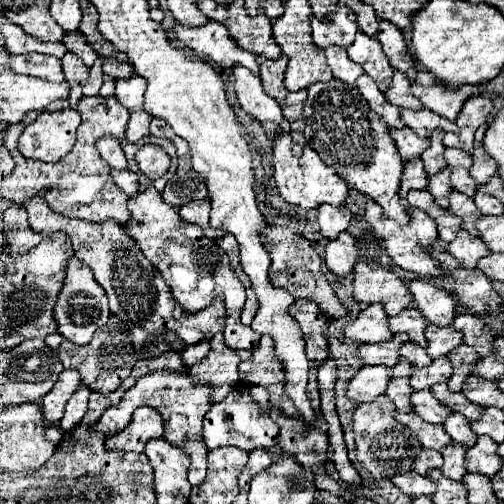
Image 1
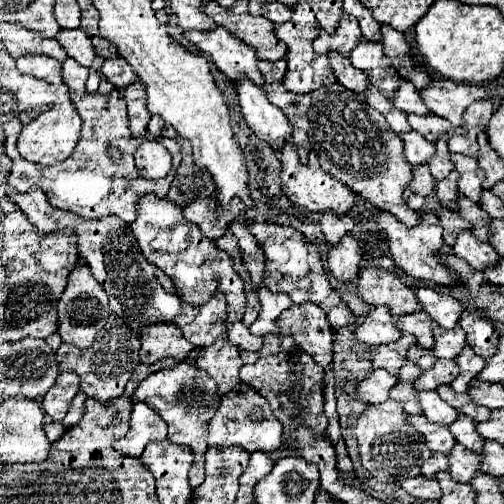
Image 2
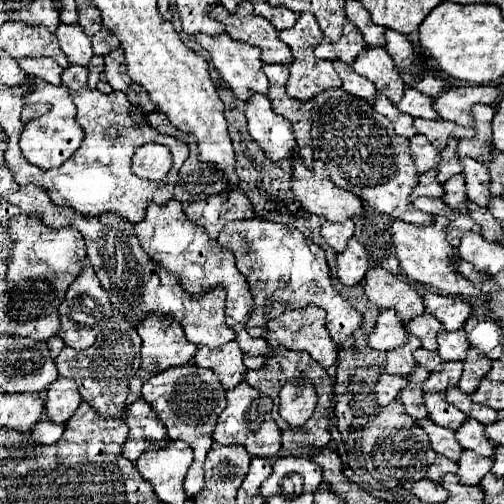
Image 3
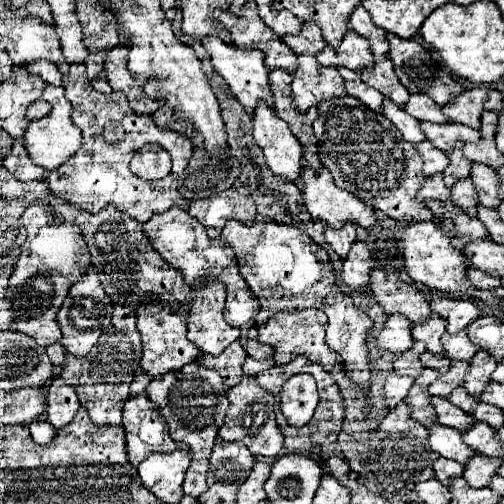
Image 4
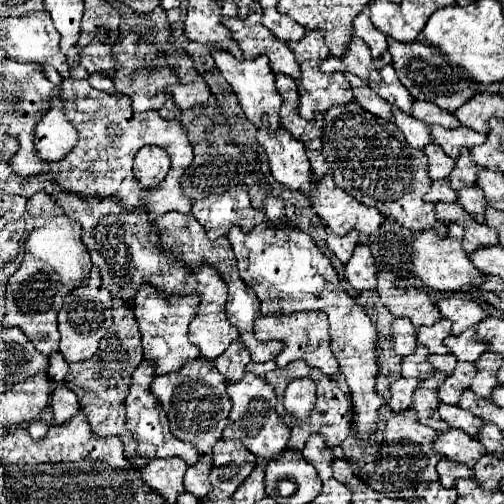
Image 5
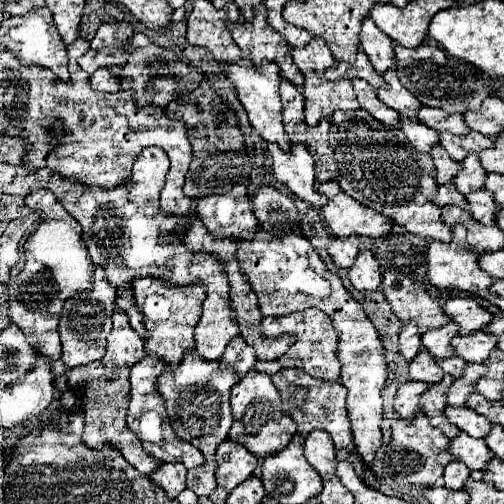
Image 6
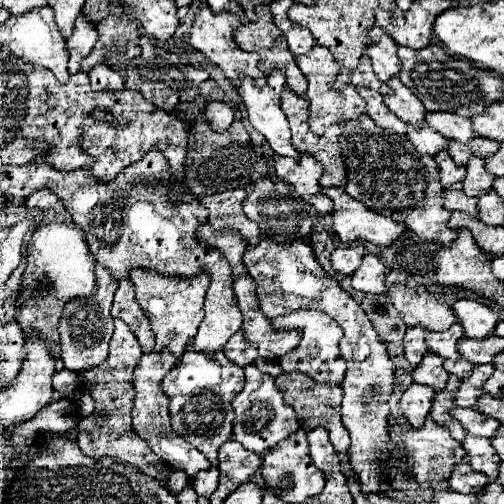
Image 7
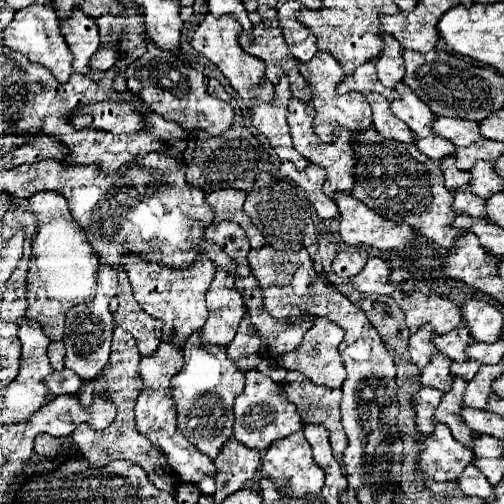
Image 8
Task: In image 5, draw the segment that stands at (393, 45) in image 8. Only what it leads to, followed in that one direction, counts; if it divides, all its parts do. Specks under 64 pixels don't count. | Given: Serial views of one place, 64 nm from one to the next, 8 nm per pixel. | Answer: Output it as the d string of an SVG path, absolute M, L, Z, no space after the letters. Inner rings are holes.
M366 10L360 12L360 16L356 16L354 20L354 34L360 36L372 50L372 60L376 68L382 68L384 64L390 62L390 52L388 52L388 42L386 42L386 34L380 32L372 22Z

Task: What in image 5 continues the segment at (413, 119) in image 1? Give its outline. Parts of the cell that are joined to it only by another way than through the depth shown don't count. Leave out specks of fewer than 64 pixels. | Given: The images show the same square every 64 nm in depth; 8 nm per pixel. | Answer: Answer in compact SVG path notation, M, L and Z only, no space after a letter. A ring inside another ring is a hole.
M428 126L432 132L432 142L438 144L448 156L456 158L462 148L478 146L486 140L486 134L480 134L470 128L440 128L440 126Z

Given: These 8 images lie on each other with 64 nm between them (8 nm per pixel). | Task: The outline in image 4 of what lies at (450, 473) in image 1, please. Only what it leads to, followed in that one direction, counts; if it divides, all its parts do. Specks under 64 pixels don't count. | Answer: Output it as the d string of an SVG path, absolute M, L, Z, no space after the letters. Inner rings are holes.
M474 454L464 464L464 480L472 484L474 488L488 486L488 480L496 474L496 468L500 466L500 458L488 458L482 454Z

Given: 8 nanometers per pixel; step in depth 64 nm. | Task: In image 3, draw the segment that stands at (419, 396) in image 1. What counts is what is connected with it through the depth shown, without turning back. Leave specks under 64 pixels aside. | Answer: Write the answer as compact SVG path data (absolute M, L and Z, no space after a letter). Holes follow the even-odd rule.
M426 394L424 404L428 408L428 418L432 418L438 426L456 430L466 420L466 414L448 404L442 394Z

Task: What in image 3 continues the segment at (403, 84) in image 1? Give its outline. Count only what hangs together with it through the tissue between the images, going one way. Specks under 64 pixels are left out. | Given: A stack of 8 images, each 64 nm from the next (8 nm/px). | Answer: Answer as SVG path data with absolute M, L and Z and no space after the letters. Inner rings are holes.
M412 86L404 88L404 96L396 106L398 106L400 112L406 112L414 118L428 118L428 120L438 120L440 118L432 108L432 100L428 96L424 96L422 92L418 92L416 88L412 88Z

